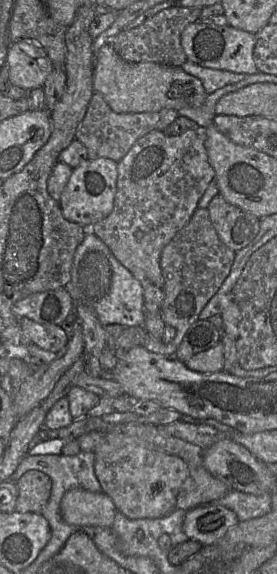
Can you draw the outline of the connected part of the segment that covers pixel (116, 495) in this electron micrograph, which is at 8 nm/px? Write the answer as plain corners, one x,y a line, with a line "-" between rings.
106,432
96,446
95,475
102,487
115,504
116,510
130,519
156,519
170,514
176,509
176,499
180,487
189,474
187,464
179,457
167,454
152,443
133,436

